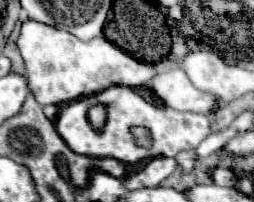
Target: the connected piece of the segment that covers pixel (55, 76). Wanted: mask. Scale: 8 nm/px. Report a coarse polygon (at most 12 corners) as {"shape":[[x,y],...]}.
{"shape":[[23,23],[17,47],[39,105],[141,87],[151,63],[105,37]]}

